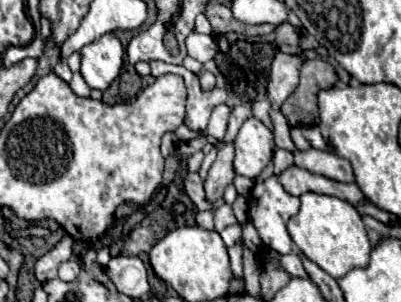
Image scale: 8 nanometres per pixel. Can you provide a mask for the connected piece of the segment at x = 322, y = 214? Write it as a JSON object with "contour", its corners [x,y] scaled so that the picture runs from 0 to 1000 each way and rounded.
{"contour":[[[758,639],[748,672],[748,705],[718,732],[716,762],[728,798],[773,864],[783,864],[833,924],[848,924],[883,884],[913,877],[923,864],[923,791],[883,679],[843,652],[788,639]]]}

